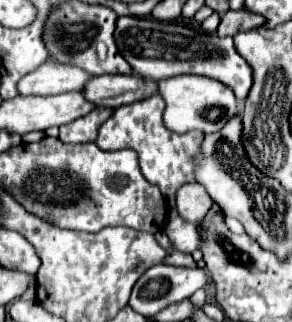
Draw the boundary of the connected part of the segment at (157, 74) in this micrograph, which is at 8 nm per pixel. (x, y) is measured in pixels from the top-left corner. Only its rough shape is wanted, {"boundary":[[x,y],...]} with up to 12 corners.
{"boundary":[[119,17],[115,41],[147,79],[203,75],[245,101],[253,69],[231,37]]}

